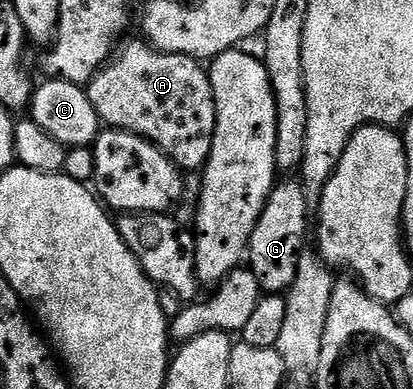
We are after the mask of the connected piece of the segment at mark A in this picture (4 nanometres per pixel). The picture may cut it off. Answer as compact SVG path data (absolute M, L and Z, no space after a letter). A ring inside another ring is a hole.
M138 38L126 46L125 52L118 51L104 66L93 73L87 85L91 106L99 114L106 129L118 128L131 134L139 134L163 150L169 159L182 170L201 170L209 161L211 142L215 138L215 94L211 90L211 78L202 61L187 54L160 52L158 48Z

